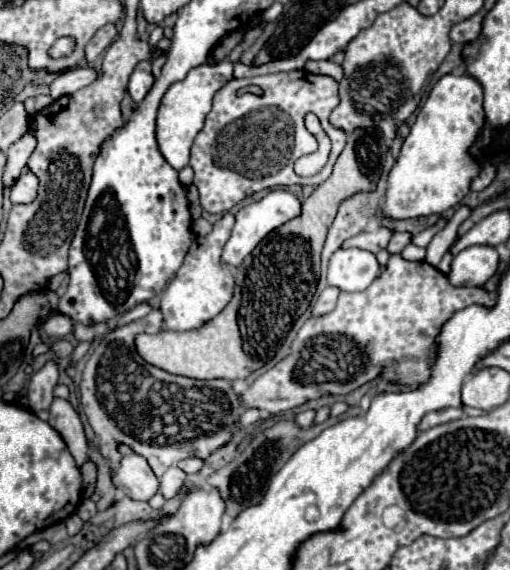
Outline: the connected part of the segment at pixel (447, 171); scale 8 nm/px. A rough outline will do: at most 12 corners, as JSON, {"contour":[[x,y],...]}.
{"contour":[[441,77],[389,171],[377,217],[455,207],[479,175],[467,145],[483,89]]}

